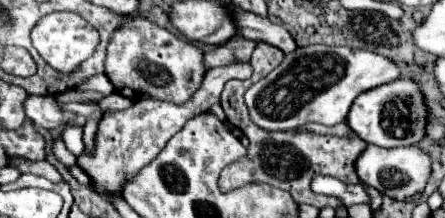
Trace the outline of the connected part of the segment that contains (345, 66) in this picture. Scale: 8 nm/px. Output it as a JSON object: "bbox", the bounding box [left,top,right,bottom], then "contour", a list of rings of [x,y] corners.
{"bbox":[244,44,400,132],"contour":[[[310,44],[298,46],[294,52],[284,54],[280,66],[246,90],[244,100],[250,120],[270,132],[298,130],[308,122],[336,126],[344,122],[356,96],[382,84],[390,84],[398,80],[398,76],[400,74],[394,62],[380,54],[368,50],[350,50],[348,46]]]}

